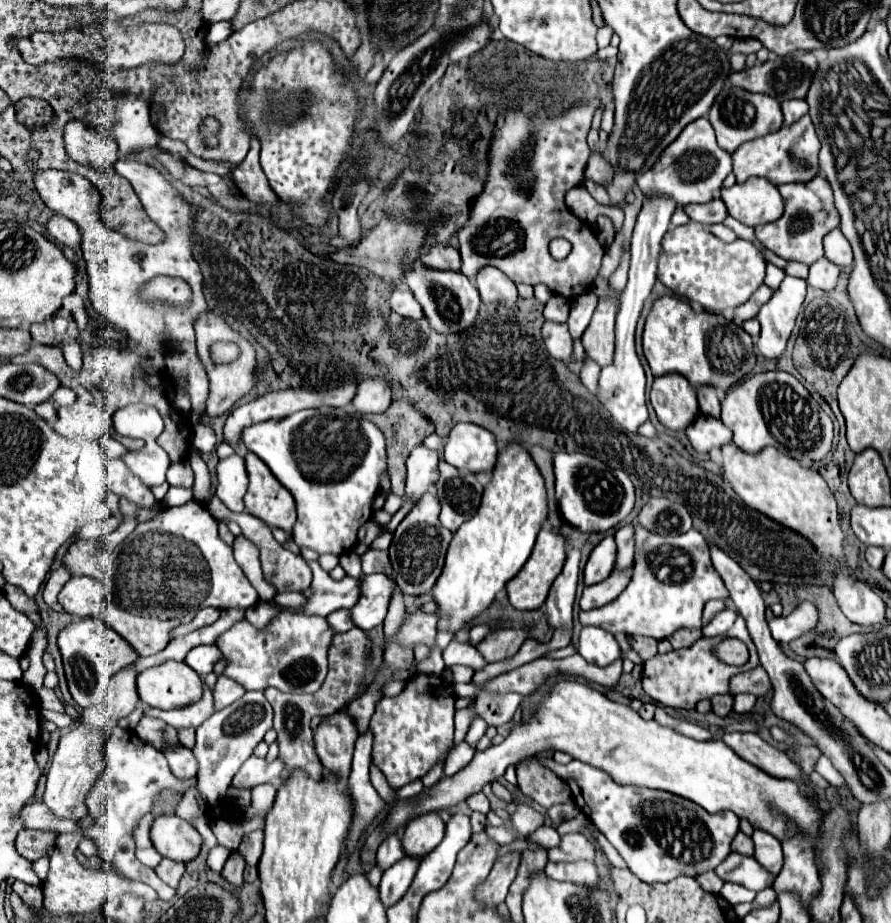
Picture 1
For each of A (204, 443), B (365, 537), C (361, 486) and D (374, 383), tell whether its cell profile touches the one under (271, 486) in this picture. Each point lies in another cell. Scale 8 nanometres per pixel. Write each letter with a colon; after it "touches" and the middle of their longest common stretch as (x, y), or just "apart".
A: apart
B: apart
C: touches (281, 484)
D: apart

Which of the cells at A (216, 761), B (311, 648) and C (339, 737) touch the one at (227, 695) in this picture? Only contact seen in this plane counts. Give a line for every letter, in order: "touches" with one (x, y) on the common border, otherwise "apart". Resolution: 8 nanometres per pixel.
A: touches (231, 703)
B: touches (238, 683)
C: apart

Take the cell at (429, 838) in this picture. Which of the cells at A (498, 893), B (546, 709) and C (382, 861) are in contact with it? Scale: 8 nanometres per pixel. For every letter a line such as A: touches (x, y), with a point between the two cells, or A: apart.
A: apart
B: touches (416, 817)
C: touches (401, 845)

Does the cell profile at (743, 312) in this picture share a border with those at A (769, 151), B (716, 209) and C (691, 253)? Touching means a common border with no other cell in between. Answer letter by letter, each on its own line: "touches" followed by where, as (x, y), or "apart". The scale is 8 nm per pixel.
A: apart
B: apart
C: touches (745, 301)

